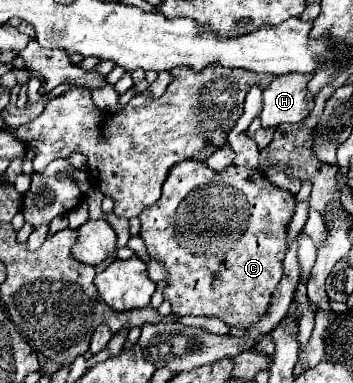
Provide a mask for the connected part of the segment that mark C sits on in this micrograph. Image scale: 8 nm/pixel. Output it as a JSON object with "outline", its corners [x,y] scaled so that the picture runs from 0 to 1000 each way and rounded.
{"outline":[[[524,415],[484,436],[456,520],[405,546],[399,624],[422,666],[473,702],[473,749],[462,775],[484,791],[490,822],[620,828],[643,849],[700,859],[751,812],[768,765],[802,723],[802,671],[813,655],[807,598],[836,551],[830,504],[768,483],[728,441],[654,431],[637,446],[603,446],[575,420]]]}

